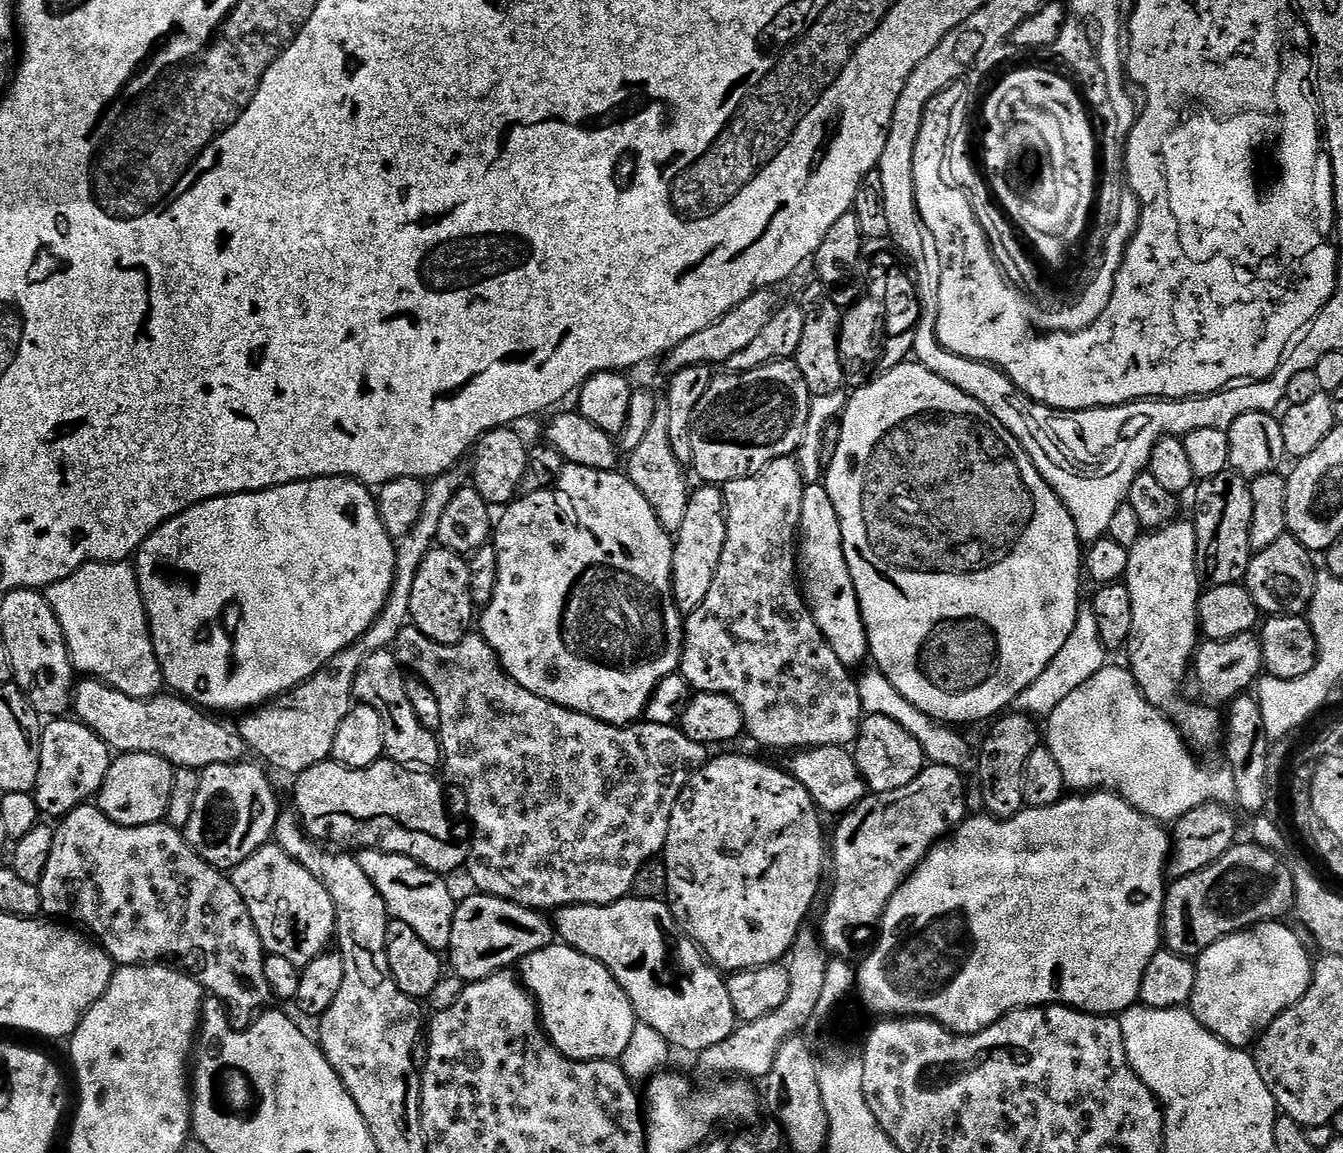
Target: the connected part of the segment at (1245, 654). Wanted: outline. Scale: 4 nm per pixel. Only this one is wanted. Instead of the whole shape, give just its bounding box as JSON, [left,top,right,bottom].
[1190,632,1264,706]

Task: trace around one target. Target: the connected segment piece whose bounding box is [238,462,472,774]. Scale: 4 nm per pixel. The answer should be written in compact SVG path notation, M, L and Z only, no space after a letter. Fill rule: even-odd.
M468 462L455 464L450 470L431 477L424 494L424 505L422 506L422 514L418 516L418 522L414 522L414 526L410 528L410 534L406 534L400 540L395 541L396 565L394 566L394 582L392 583L388 600L384 604L384 609L380 611L378 619L370 628L365 630L363 636L350 647L341 650L332 659L332 663L327 670L315 672L309 680L302 681L298 687L292 688L289 692L283 692L275 700L270 700L267 704L251 709L247 714L239 717L239 720L241 719L240 724L238 723L240 737L243 738L245 745L251 751L253 748L261 756L259 759L265 765L273 764L280 772L299 774L310 770L310 766L318 766L325 763L331 757L334 738L338 735L338 726L342 726L342 718L346 718L346 714L350 714L354 703L352 694L354 678L358 678L358 670L362 666L362 662L371 652L383 652L391 649L395 645L400 631L409 627L410 594L414 594L414 578L418 578L418 569L422 567L422 561L425 560L426 554L438 541L438 525L442 522L442 514L446 510L446 506L450 506L450 501L454 499L454 494L458 494L458 490L469 487L471 478L472 466Z

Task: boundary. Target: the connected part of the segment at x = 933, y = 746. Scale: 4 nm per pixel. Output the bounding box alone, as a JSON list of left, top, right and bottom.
[856,670,974,769]

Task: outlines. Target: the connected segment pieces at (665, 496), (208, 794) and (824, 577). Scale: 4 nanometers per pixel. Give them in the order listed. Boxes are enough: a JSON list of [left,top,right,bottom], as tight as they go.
[[627,411,690,534],[183,763,282,869],[798,483,870,666]]

